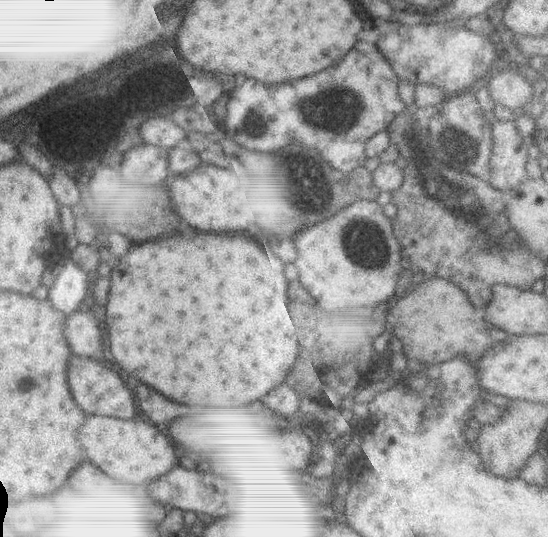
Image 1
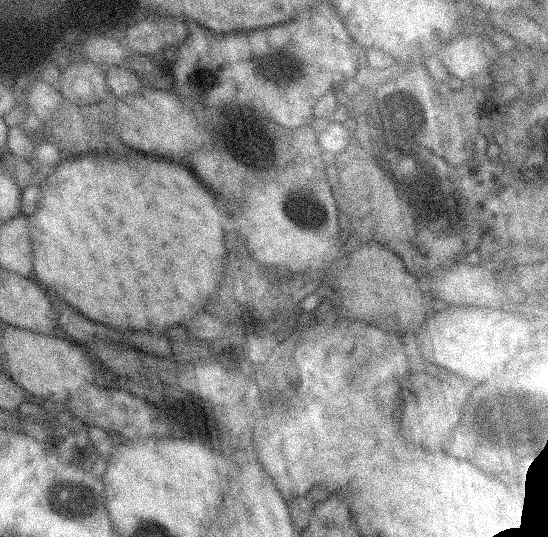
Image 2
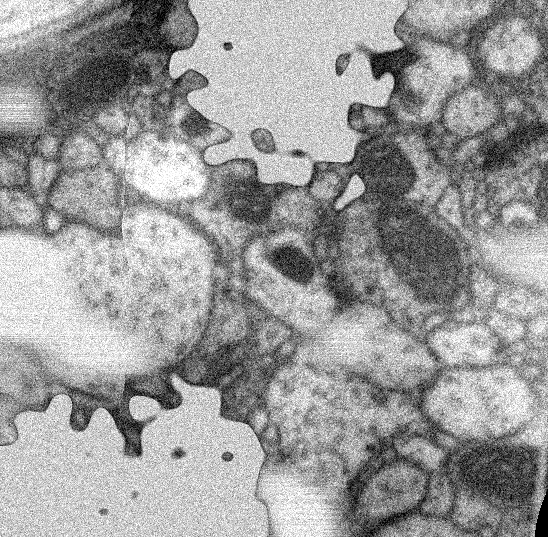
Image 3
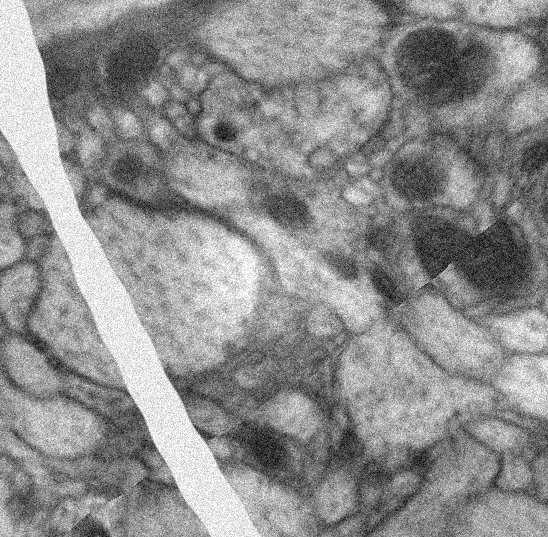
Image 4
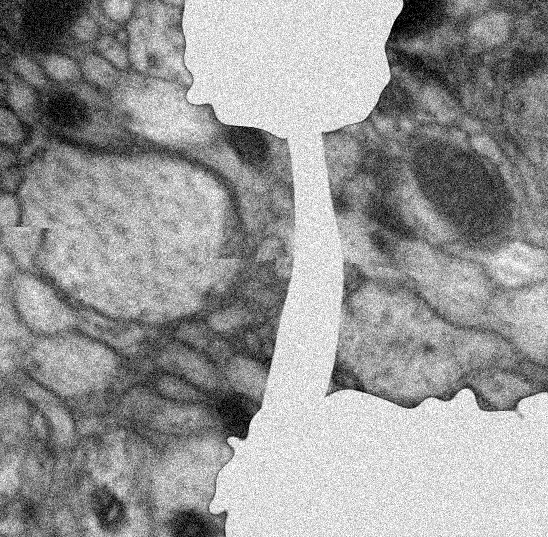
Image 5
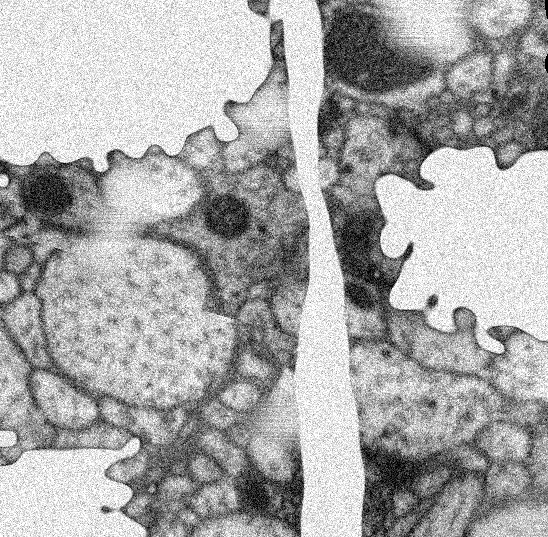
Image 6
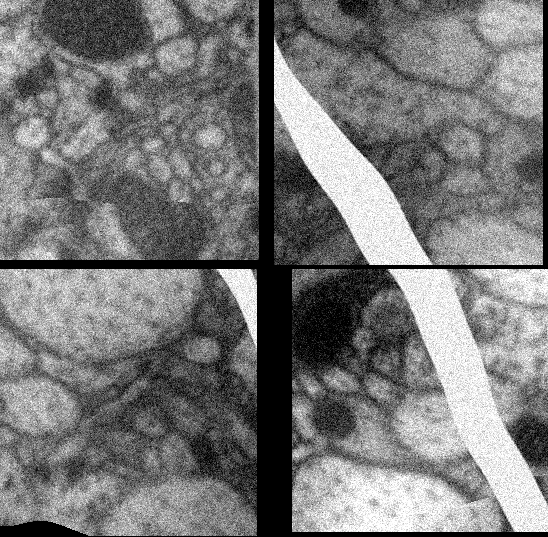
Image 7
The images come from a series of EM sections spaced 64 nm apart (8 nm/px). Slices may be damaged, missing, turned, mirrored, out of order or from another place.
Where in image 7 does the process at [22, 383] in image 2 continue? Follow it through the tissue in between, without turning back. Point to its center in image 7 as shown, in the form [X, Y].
[36, 407]

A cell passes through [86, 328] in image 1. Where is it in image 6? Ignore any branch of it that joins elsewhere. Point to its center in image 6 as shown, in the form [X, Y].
[22, 317]

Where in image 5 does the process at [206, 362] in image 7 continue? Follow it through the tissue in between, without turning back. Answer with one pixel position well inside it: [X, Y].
[226, 322]

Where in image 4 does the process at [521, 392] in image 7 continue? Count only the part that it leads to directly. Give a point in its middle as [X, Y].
[207, 179]

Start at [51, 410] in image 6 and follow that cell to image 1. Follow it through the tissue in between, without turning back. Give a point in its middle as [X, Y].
[97, 391]

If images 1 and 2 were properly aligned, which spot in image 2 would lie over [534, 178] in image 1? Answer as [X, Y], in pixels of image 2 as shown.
[477, 149]

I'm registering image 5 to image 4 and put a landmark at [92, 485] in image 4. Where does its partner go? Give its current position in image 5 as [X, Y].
[108, 420]

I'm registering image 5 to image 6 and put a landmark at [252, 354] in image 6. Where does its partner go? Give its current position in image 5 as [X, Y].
[257, 281]

